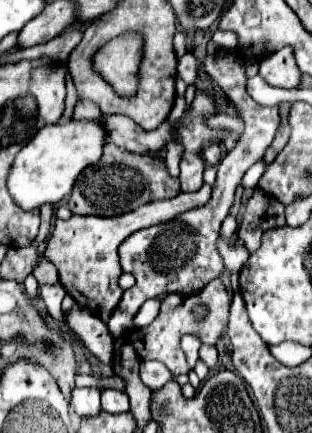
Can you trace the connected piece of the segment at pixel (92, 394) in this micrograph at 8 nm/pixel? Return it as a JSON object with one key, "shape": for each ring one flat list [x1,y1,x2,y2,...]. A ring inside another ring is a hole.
{"shape":[[74,387,72,389,72,407,74,411,78,413,78,417,94,417,100,413,100,389,94,389,94,387,84,387,84,389,78,389]]}

